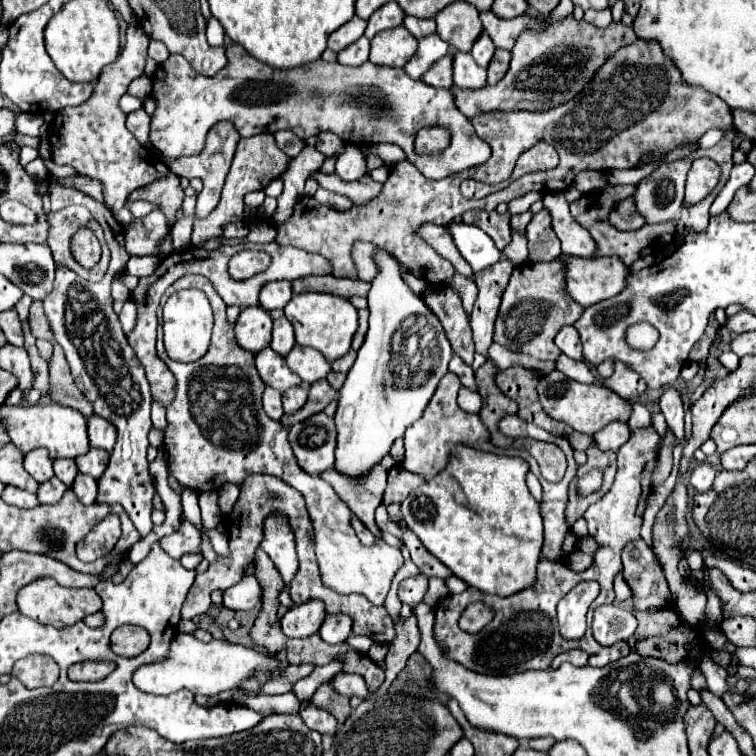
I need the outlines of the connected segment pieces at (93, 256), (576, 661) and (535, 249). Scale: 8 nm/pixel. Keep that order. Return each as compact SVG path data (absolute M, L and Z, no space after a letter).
M79 229L71 241L71 253L83 269L93 269L101 257L101 245L91 229Z
M581 649L565 651L565 653L561 653L561 655L557 655L557 657L553 659L551 667L557 669L557 667L559 667L561 663L565 663L565 661L569 661L569 663L573 663L573 665L577 665L577 667L583 667L583 665L587 665L587 653L581 651Z
M547 209L535 213L531 223L527 225L527 239L529 239L529 261L553 261L561 255L559 239L551 229L551 219Z

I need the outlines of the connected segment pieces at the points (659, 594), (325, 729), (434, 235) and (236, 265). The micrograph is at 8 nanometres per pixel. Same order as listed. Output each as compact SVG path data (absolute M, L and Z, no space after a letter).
M637 539L623 547L621 563L623 579L631 589L635 609L639 611L647 611L649 607L659 609L661 605L667 605L667 601L671 601L671 593L661 571L661 565L657 563L651 547L643 539Z
M303 703L301 705L301 711L299 715L303 717L305 725L321 735L333 735L337 731L337 719L327 713L325 709L315 709L315 705L309 705L309 703Z
M423 225L421 227L421 237L447 261L451 261L451 265L455 267L457 273L465 275L465 277L473 277L471 267L467 265L467 261L463 261L463 257L459 255L459 251L455 249L455 243L451 241L451 233L447 233L447 227L439 227L439 225Z
M239 251L233 255L229 265L233 279L247 279L259 271L265 271L269 267L269 261L263 261L263 251Z

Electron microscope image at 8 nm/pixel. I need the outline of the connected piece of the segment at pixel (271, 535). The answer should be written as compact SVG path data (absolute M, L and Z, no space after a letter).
M271 513L265 523L265 539L261 542L261 549L269 555L273 565L279 569L285 587L297 573L297 553L295 553L295 539L287 518L278 513Z

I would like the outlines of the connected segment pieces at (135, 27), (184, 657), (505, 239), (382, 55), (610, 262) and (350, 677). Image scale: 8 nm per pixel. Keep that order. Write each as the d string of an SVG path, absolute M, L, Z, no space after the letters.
M129 23L125 45L115 63L107 65L95 83L95 91L91 99L77 107L65 107L55 113L55 119L49 125L49 143L51 143L51 161L57 165L69 165L77 173L95 177L105 185L105 205L115 213L119 211L129 193L141 189L143 185L153 183L169 173L167 165L153 153L153 149L143 147L135 137L127 131L125 119L127 115L119 107L119 99L127 93L129 83L143 75L149 37L139 23Z
M177 633L171 641L169 657L141 665L133 673L133 683L137 689L153 695L169 695L179 689L189 689L199 695L217 695L221 691L233 689L241 683L241 679L253 677L257 671L273 671L277 667L277 659L273 655L265 655L259 649L243 647L235 643L227 643L223 639L213 639L211 643L201 643L193 635Z
M467 211L463 215L465 223L483 229L495 241L497 249L501 251L511 241L509 219L511 219L509 213L497 213L497 211Z
M403 27L387 29L371 39L371 61L375 65L389 65L389 67L403 67L417 49L417 39Z
M561 255L559 259L567 263L569 295L583 307L591 307L619 295L631 275L631 267L627 267L619 257L583 259Z
M340 672L331 679L331 685L333 685L335 691L339 691L341 695L359 697L359 699L365 699L365 697L367 697L366 682L363 677L358 674Z

